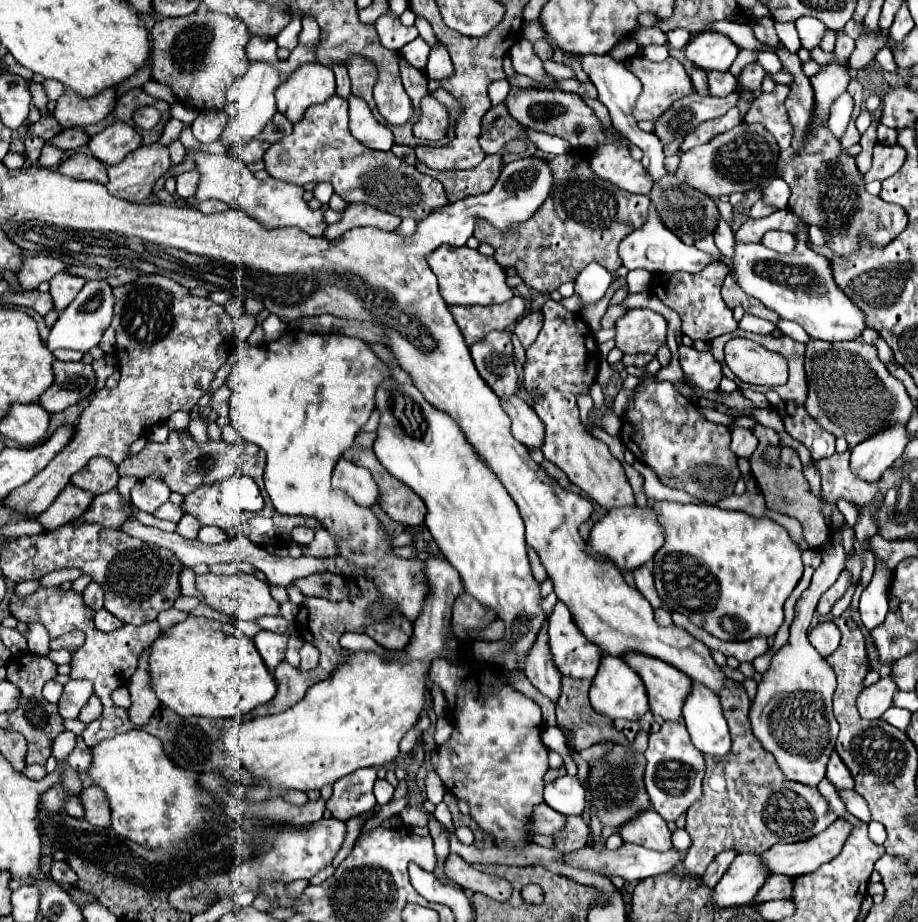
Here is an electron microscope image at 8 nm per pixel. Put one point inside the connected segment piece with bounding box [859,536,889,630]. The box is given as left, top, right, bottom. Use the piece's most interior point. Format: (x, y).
(874, 606)

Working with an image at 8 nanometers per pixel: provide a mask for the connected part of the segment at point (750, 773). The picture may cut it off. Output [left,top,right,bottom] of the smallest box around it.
[683,678,837,874]

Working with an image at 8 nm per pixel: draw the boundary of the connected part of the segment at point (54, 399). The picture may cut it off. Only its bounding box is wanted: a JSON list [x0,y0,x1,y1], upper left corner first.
[39,362,95,412]

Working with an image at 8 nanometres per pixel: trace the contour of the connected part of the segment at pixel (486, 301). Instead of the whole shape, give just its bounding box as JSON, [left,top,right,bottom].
[427,244,513,306]

